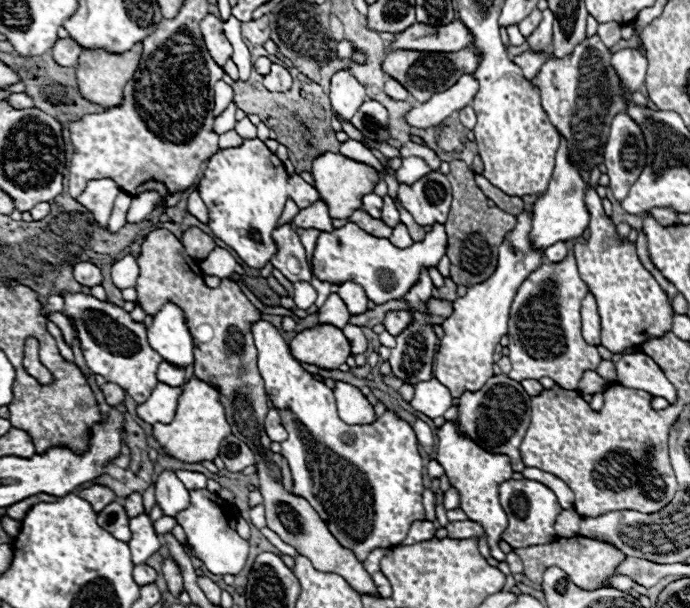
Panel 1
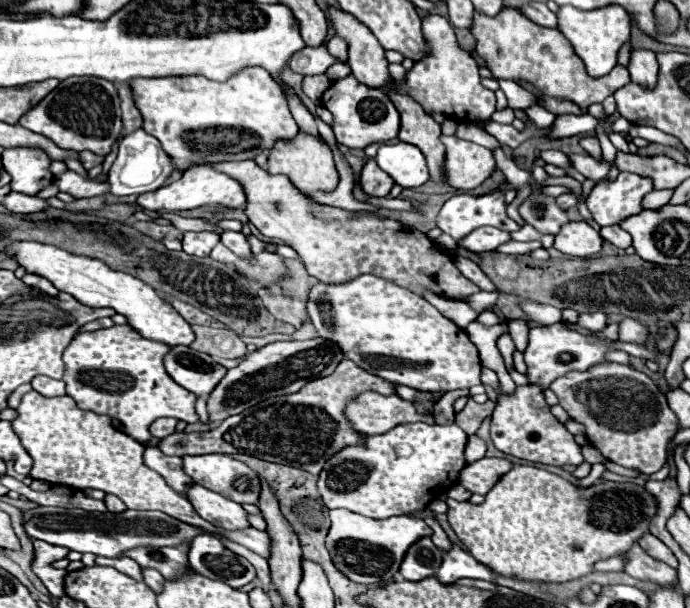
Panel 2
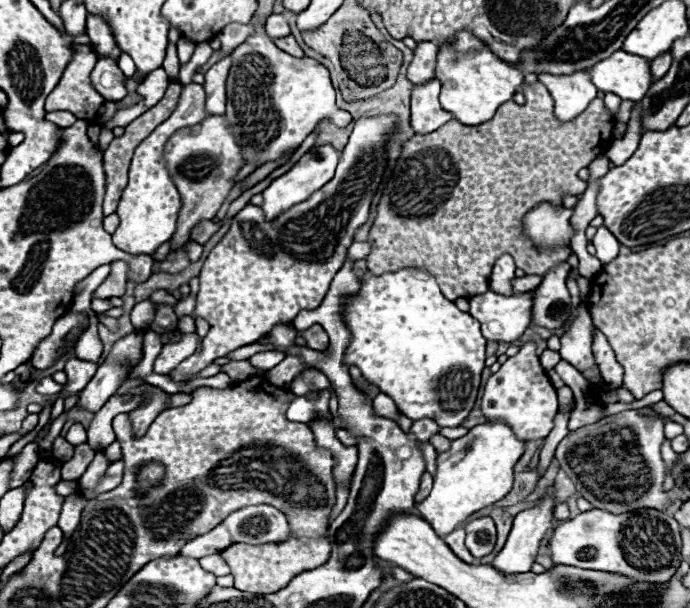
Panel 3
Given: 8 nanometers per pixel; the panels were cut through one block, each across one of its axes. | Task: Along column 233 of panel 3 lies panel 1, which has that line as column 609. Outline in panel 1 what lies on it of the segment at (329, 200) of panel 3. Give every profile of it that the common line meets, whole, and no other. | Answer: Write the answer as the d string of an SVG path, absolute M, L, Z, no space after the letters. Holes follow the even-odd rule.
M580 170L586 184L586 206L590 212L588 240L586 244L574 248L578 270L596 298L598 314L602 318L602 346L612 354L624 354L628 348L640 346L650 336L662 336L672 326L672 306L666 300L664 290L652 278L648 270L640 264L636 256L636 246L630 242L620 242L616 228L604 214L602 200L590 186L590 172Z

